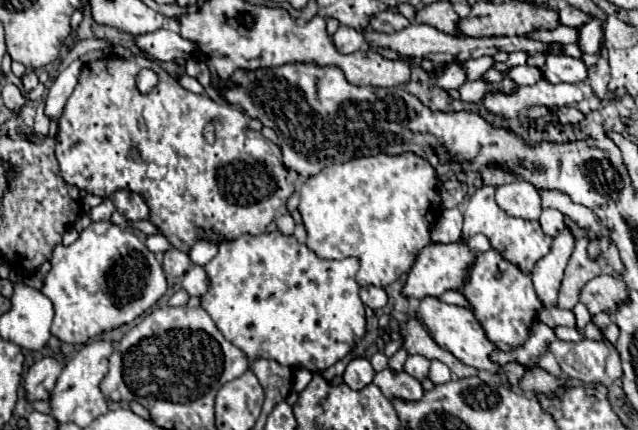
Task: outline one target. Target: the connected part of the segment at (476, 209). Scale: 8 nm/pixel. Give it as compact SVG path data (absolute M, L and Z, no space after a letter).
M480 187L468 201L468 205L464 207L464 227L462 227L462 237L472 237L476 233L482 233L488 237L490 245L494 249L498 249L506 259L510 259L512 263L520 265L522 269L526 269L528 273L532 273L534 263L544 257L550 251L552 245L552 237L546 235L540 227L538 221L526 221L526 219L516 219L506 215L494 201L494 187Z

